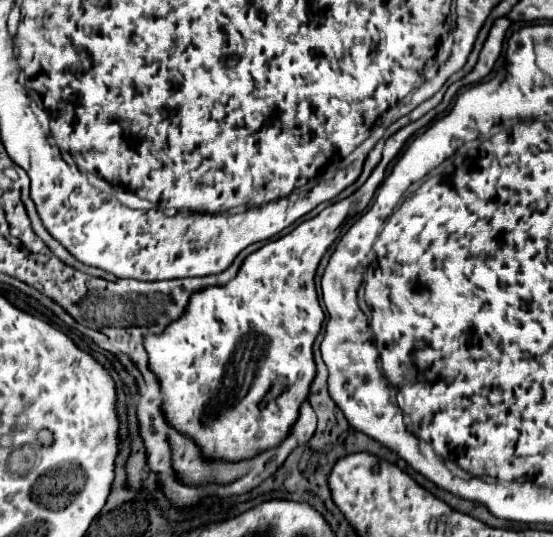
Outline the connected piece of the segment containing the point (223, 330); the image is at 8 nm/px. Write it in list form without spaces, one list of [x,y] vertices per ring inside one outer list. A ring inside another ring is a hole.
[[[507,16],[497,18],[475,68],[447,88],[437,108],[385,140],[381,162],[357,192],[327,206],[287,236],[267,242],[245,258],[231,282],[197,292],[183,318],[171,322],[163,334],[145,336],[151,370],[161,380],[165,418],[173,428],[189,434],[201,446],[205,458],[251,458],[287,436],[287,428],[297,420],[299,406],[315,378],[313,342],[325,316],[317,302],[313,278],[323,254],[337,240],[343,222],[367,208],[385,178],[389,162],[401,153],[409,136],[433,122],[451,104],[459,88],[481,82],[493,70],[509,26]],[[277,380],[287,384],[283,392],[273,400],[263,400]]]

